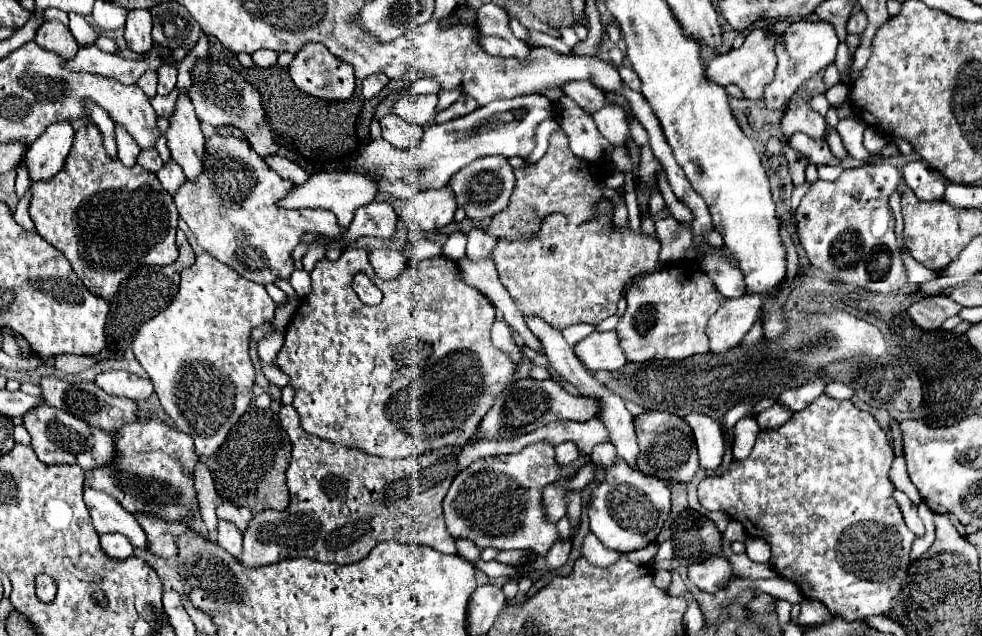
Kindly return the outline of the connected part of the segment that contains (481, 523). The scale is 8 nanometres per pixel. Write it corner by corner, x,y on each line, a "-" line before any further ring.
540,442
524,448
518,454
488,456
476,460
472,470
454,478
444,498
444,518
448,532
454,538
474,540
488,548
532,548
544,556
556,542
556,526
546,522
540,504
542,488
558,478
558,464
554,462
554,446

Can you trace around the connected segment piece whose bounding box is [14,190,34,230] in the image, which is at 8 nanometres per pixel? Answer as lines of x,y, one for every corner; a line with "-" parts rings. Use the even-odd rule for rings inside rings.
28,190
28,192
20,198
20,202
18,202
18,206
16,206
16,212
14,212
16,222
18,222
20,226
24,226
26,230
34,230
34,224
32,224
32,220
30,220
30,200
32,200
32,192

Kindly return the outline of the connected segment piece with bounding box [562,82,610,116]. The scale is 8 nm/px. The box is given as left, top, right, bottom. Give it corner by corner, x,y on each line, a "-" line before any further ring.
572,82
572,84
566,84
562,90
564,90
566,96
572,98
588,116
594,116
596,112
600,112
604,106
610,104
610,100
606,98
606,92
602,92
600,88
594,88
590,82

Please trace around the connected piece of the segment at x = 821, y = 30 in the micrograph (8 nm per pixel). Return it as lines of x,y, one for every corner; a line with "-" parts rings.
794,22
782,36
782,44
776,46
776,56
778,56
778,68
776,68
776,78
766,86
764,90
764,102
768,108
778,110
784,102
790,100
790,96
796,92
796,88
830,66
836,58
836,48
838,48
838,36
834,32
834,26
830,22

